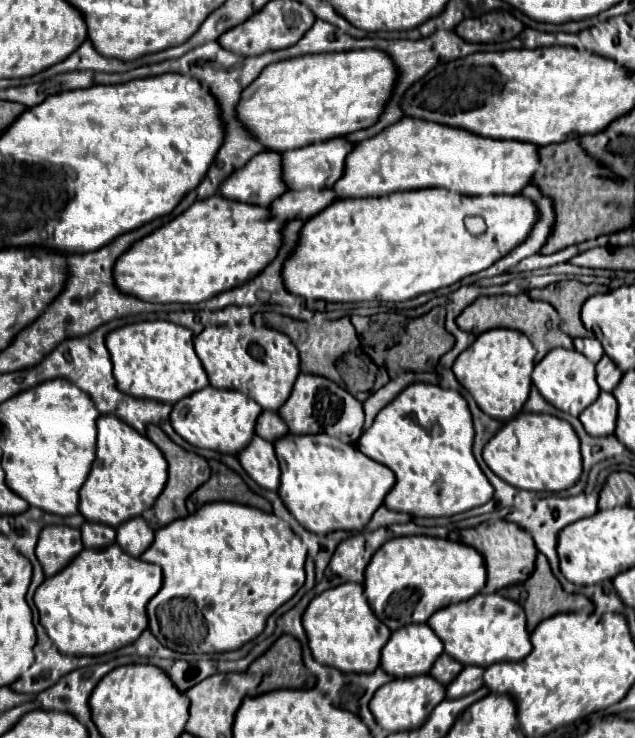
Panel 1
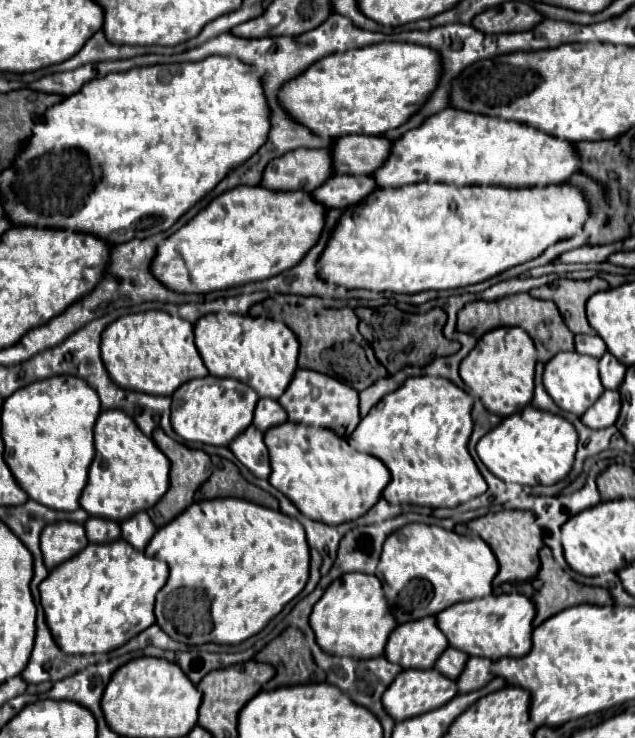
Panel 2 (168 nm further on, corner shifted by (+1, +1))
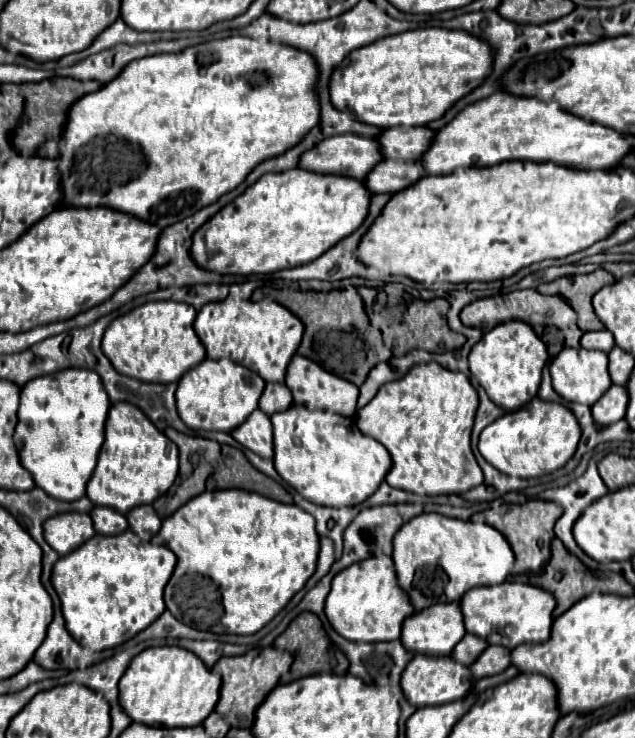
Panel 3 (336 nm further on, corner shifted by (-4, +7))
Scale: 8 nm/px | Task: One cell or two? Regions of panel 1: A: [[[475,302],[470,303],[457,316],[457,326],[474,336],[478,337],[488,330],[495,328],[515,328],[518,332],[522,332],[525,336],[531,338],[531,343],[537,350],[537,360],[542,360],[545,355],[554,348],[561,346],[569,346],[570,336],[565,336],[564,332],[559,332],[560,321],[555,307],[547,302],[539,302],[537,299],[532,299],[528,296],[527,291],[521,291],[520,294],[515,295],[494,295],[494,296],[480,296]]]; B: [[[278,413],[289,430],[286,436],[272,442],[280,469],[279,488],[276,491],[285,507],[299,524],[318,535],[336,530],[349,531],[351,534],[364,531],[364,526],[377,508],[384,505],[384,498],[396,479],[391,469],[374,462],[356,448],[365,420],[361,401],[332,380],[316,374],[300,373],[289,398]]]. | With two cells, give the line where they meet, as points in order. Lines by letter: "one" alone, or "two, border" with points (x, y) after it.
A: one
B: two, border (289, 433), (316, 434), (323, 432), (337, 437), (343, 442), (355, 445)

